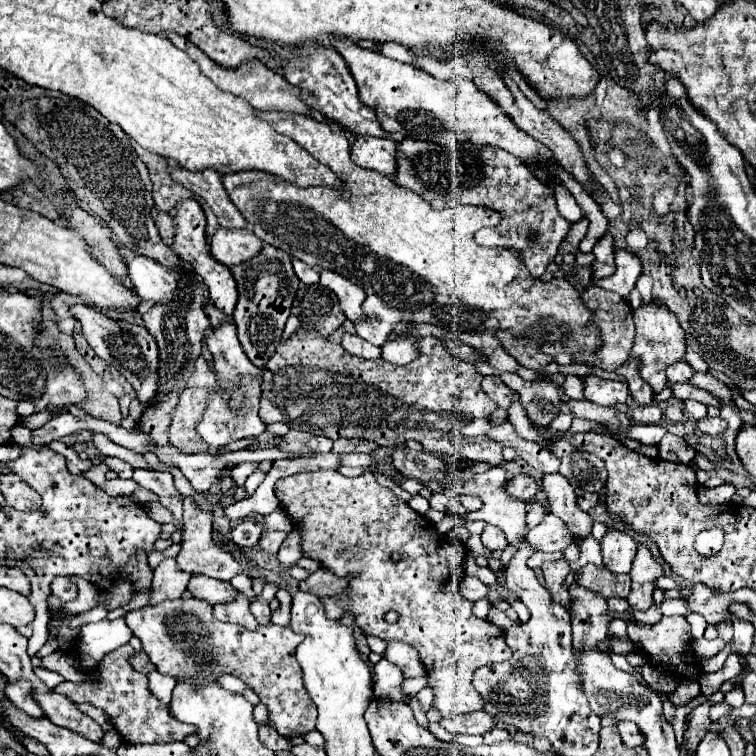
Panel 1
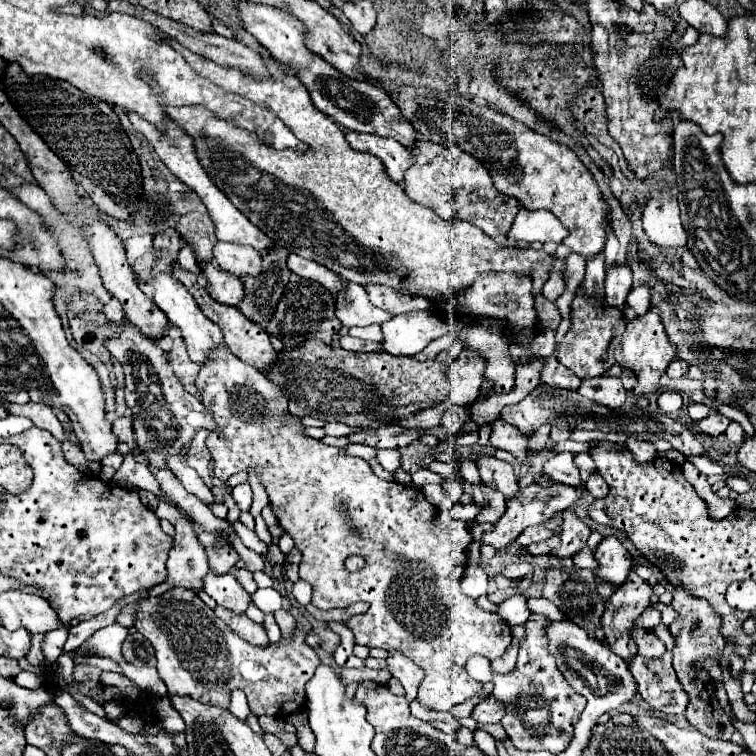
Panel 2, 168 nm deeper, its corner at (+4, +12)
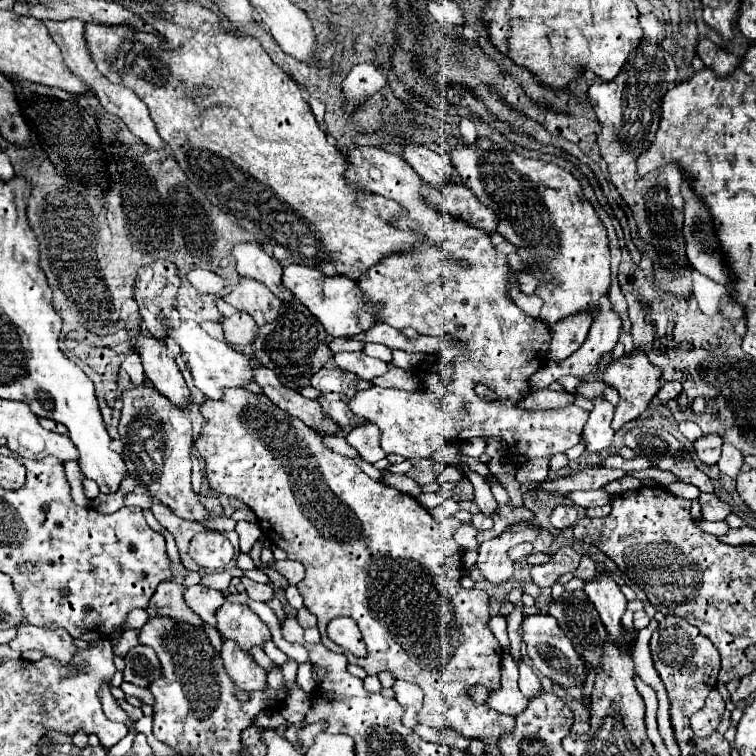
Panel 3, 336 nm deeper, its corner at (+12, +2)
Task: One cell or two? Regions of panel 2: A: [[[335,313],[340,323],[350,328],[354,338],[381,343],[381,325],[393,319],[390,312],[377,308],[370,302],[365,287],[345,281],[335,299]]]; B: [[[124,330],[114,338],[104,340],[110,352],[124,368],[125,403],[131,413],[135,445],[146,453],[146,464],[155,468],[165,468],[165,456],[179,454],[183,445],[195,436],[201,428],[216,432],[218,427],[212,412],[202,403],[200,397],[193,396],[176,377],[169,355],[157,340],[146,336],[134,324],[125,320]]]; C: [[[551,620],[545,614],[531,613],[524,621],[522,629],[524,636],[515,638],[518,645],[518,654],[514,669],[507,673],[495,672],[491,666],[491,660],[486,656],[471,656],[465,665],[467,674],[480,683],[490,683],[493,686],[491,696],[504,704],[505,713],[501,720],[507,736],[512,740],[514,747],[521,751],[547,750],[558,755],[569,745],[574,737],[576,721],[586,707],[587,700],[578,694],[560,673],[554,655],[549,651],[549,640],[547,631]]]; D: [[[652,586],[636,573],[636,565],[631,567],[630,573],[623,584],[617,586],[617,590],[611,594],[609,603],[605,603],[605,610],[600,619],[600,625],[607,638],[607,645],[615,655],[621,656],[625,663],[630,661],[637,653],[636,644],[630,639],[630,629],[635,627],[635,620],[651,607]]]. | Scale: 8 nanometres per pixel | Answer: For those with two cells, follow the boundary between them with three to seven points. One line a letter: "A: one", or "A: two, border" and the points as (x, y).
A: two, border (380, 325), (371, 323), (350, 328)
B: one
C: one
D: one

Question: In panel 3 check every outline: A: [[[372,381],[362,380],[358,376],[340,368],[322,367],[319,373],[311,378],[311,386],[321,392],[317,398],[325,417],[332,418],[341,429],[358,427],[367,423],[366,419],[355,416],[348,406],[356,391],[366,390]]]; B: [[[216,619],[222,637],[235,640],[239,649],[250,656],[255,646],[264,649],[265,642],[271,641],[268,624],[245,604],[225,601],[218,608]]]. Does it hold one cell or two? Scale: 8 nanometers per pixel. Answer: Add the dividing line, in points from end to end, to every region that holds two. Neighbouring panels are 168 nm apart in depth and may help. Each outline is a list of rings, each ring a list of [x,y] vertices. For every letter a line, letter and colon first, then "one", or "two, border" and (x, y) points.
A: one
B: one

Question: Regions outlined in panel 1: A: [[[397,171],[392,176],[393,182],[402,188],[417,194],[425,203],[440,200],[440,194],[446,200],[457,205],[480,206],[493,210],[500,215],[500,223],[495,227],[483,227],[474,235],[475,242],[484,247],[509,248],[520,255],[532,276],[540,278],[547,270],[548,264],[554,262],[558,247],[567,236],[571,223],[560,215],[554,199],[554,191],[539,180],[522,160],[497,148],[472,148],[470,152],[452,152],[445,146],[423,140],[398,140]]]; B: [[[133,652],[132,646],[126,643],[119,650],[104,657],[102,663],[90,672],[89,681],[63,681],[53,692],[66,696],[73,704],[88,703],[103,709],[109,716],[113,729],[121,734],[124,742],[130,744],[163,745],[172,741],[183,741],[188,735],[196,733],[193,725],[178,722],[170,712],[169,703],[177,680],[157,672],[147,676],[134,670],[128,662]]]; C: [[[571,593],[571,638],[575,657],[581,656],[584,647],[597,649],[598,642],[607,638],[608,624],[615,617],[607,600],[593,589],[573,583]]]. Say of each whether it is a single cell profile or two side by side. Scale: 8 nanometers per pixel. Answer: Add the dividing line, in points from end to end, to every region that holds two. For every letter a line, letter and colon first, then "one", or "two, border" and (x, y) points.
A: one
B: two, border (148, 676), (148, 689), (155, 697), (168, 705)
C: one

